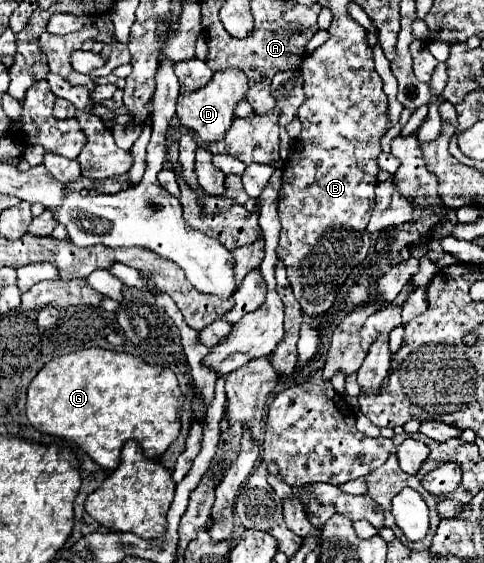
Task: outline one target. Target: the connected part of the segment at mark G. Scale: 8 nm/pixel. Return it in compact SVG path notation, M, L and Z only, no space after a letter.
M85 349L51 359L35 375L27 389L27 419L29 423L47 435L71 441L85 451L97 465L113 471L119 465L121 447L127 441L137 441L149 459L159 459L165 449L177 439L181 429L181 391L177 377L171 369L149 365L135 355L115 353L105 349Z

